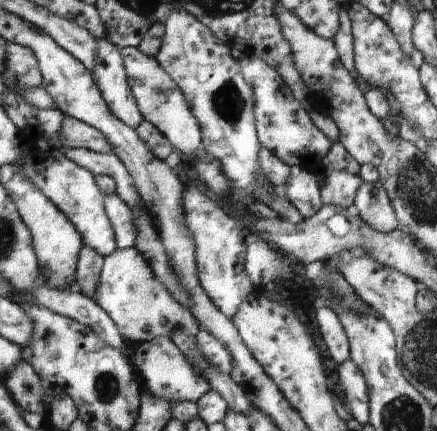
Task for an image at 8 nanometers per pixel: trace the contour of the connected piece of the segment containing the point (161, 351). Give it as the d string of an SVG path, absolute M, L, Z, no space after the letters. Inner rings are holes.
M162 336L154 338L153 341L140 343L134 352L134 366L138 368L139 377L149 394L156 399L164 401L190 401L196 403L208 390L211 389L209 382L202 377L193 364L182 355L182 352L173 344L170 337Z

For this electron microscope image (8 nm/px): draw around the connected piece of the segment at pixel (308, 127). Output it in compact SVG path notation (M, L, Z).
M251 52L238 62L244 80L254 90L254 118L258 128L258 139L263 148L290 166L300 165L302 157L327 154L331 150L334 143L316 128L306 109L294 99L290 88L274 68L270 68L262 58Z

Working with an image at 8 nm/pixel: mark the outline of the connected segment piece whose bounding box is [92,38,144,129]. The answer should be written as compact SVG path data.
M96 38L96 60L92 72L97 86L113 114L130 128L136 129L143 122L136 105L133 88L126 80L126 68L116 43L108 38Z

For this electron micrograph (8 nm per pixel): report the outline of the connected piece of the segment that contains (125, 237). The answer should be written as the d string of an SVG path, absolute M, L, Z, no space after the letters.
M114 193L104 195L104 208L106 208L106 216L114 228L118 249L134 248L137 245L139 231L135 215L128 204Z

